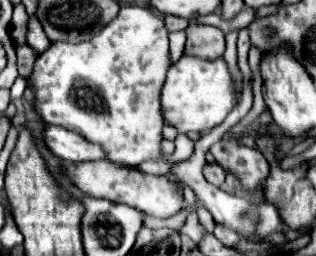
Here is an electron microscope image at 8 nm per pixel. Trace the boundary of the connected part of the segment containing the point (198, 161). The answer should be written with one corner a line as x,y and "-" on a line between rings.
248,27
241,29
238,33
237,52
238,52
238,66
243,74
243,89
242,96
239,103
234,110
228,114
224,122
216,128
212,128
210,132
206,132
198,142
196,142
196,148
194,148
194,154
186,160
186,162
180,162
180,164
174,164
172,166
172,172
178,176
178,182
184,184
184,186
190,186
194,190
194,194
198,196
198,200
206,206
206,210
212,214
214,222
228,228
228,230
234,230
236,234
240,234
242,238
250,240
250,238
256,238
260,240
262,238
268,238
270,234
276,234
278,228
280,228
280,214
278,210
272,206
272,204
266,204
266,202
254,202
254,200
248,200
248,198
240,198
240,196
234,196
234,194
228,194
212,184
206,182
204,174
202,174
202,168
206,164
206,152
208,148
218,142
222,138
222,134
226,134
229,129
235,126
243,117
247,115
253,106
254,95
250,85
251,69
248,64
248,52
250,49
250,38

